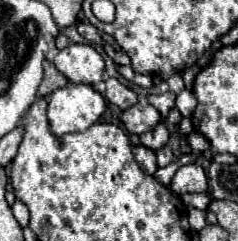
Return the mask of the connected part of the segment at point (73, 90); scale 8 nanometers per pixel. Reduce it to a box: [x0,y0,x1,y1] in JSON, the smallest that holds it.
[48,83,104,135]

